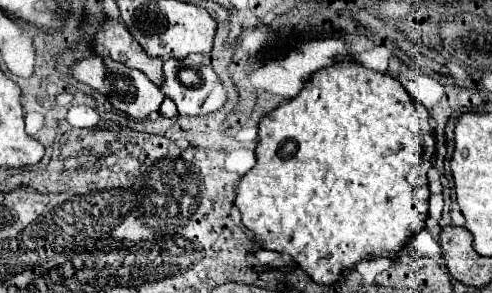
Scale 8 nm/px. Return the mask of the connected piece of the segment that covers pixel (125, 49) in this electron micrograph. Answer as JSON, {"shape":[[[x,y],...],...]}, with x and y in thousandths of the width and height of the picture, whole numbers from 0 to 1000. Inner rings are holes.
{"shape":[[[228,65],[215,72],[215,85],[195,119],[191,174],[203,195],[224,195],[256,229],[289,242],[321,297],[333,290],[329,201],[297,188],[297,174],[289,174],[285,147],[240,72],[228,72]]]}

